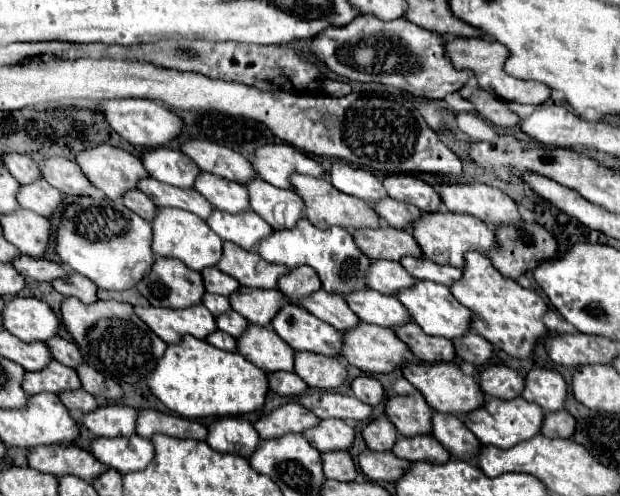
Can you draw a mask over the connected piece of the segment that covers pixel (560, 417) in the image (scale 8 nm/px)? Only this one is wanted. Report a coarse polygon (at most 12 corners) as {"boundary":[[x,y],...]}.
{"boundary":[[567,410],[543,416],[543,436],[571,438],[575,418]]}

